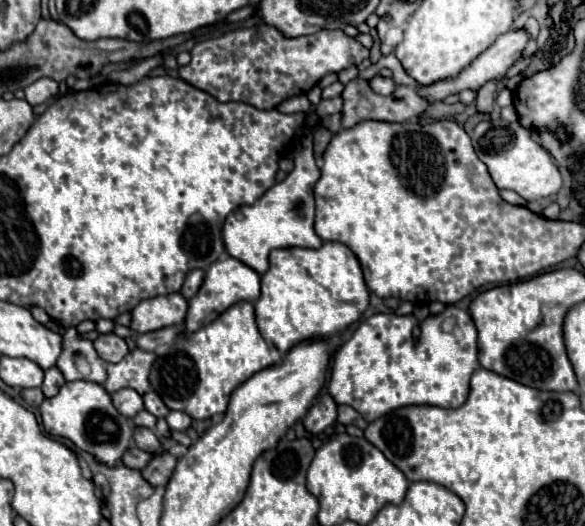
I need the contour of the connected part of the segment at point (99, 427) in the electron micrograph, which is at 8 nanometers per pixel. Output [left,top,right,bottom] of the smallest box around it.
[39,381,133,467]

